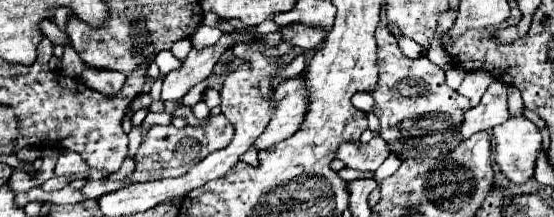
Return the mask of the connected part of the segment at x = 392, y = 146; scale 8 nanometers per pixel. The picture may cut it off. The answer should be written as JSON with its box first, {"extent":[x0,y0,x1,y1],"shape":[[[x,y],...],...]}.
{"extent":[369,26,471,162],"shape":[[[377,26],[375,40],[379,82],[369,94],[375,100],[373,114],[381,122],[379,136],[387,142],[389,152],[403,162],[411,158],[423,162],[427,156],[435,158],[437,154],[451,152],[463,140],[459,130],[463,114],[471,108],[471,100],[451,90],[445,84],[445,72],[427,56],[407,58],[387,26]]]}

